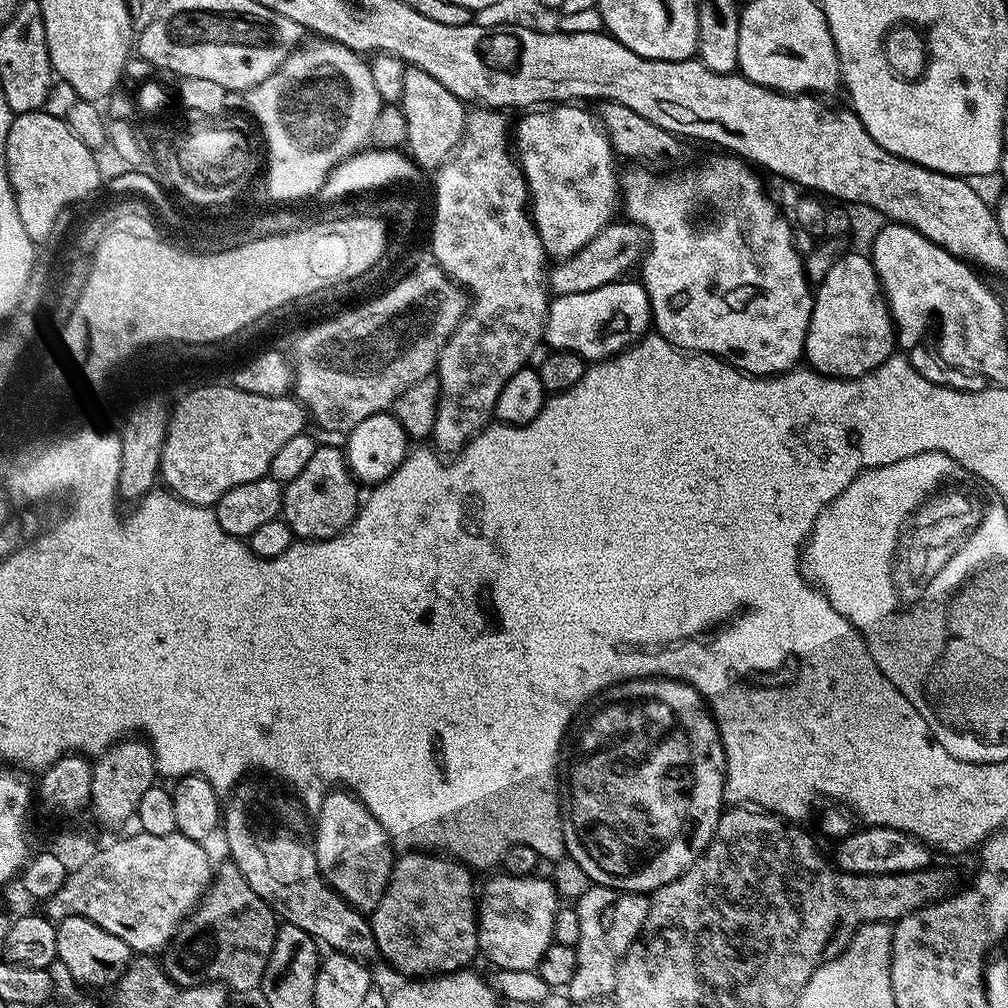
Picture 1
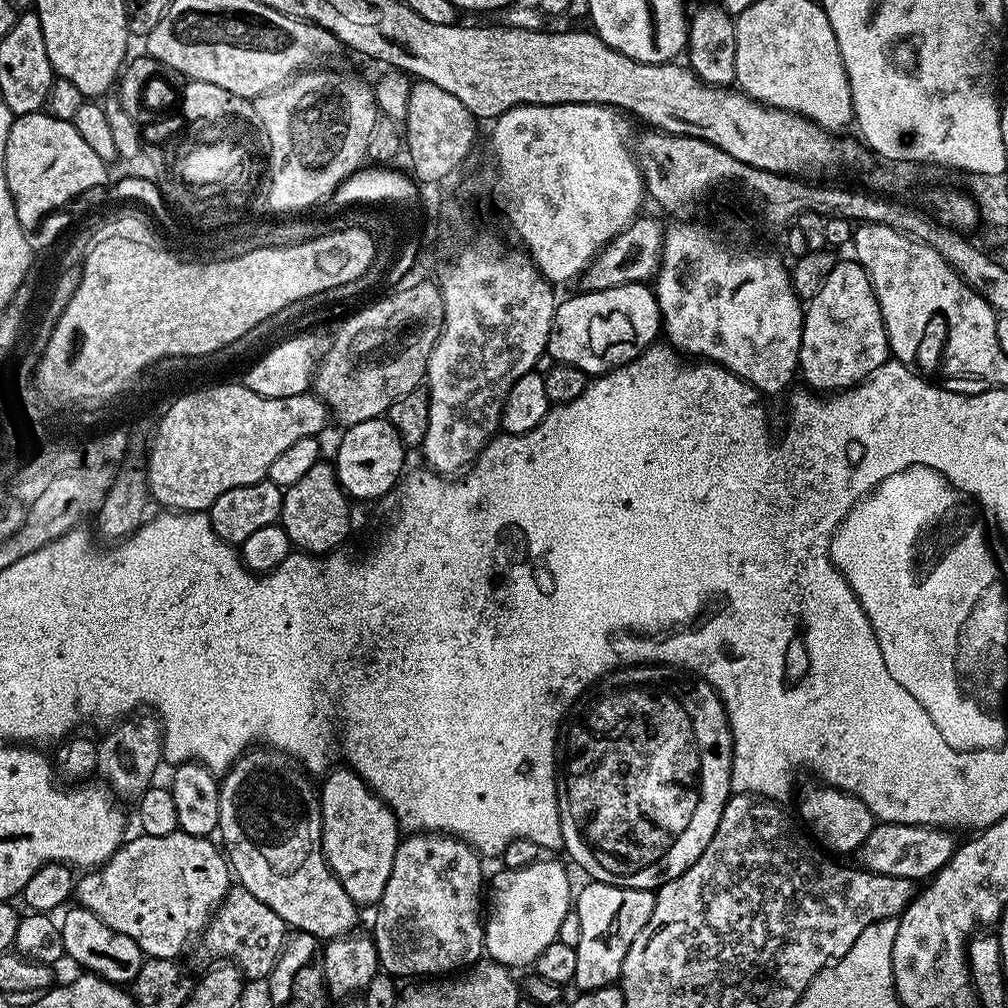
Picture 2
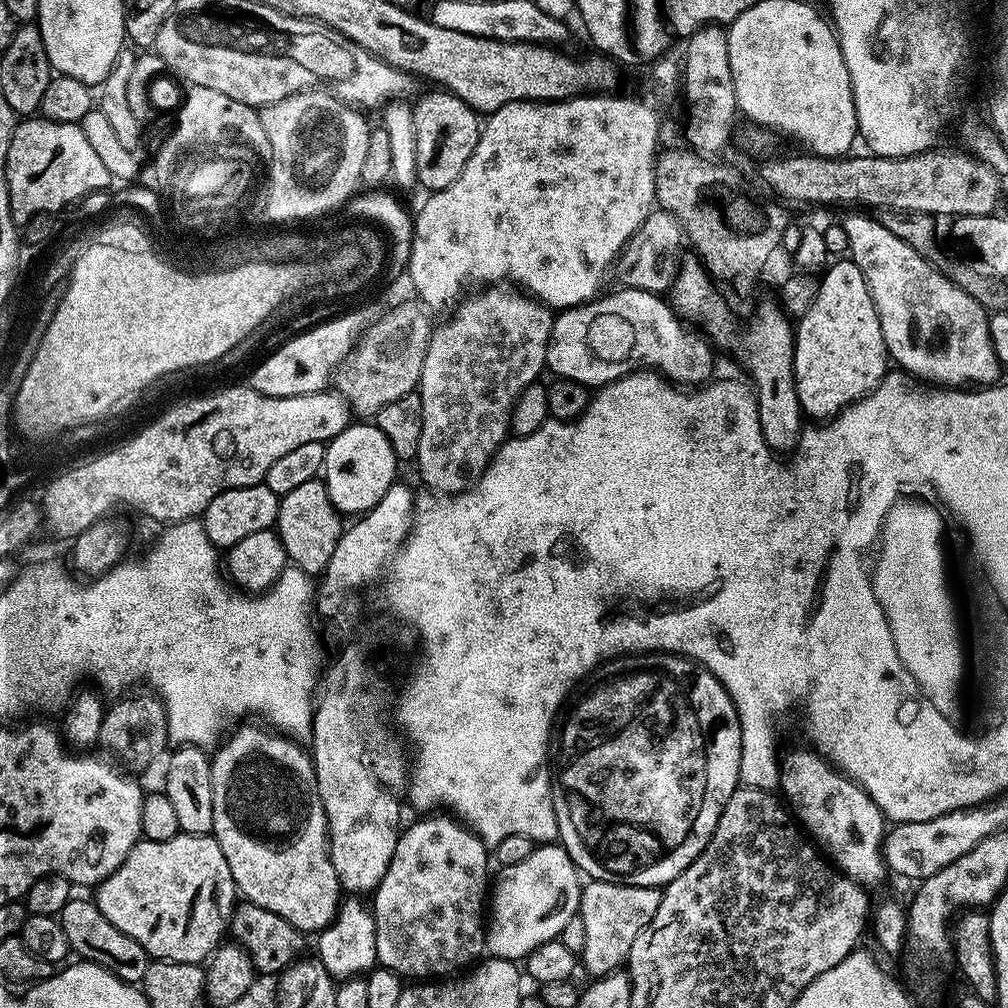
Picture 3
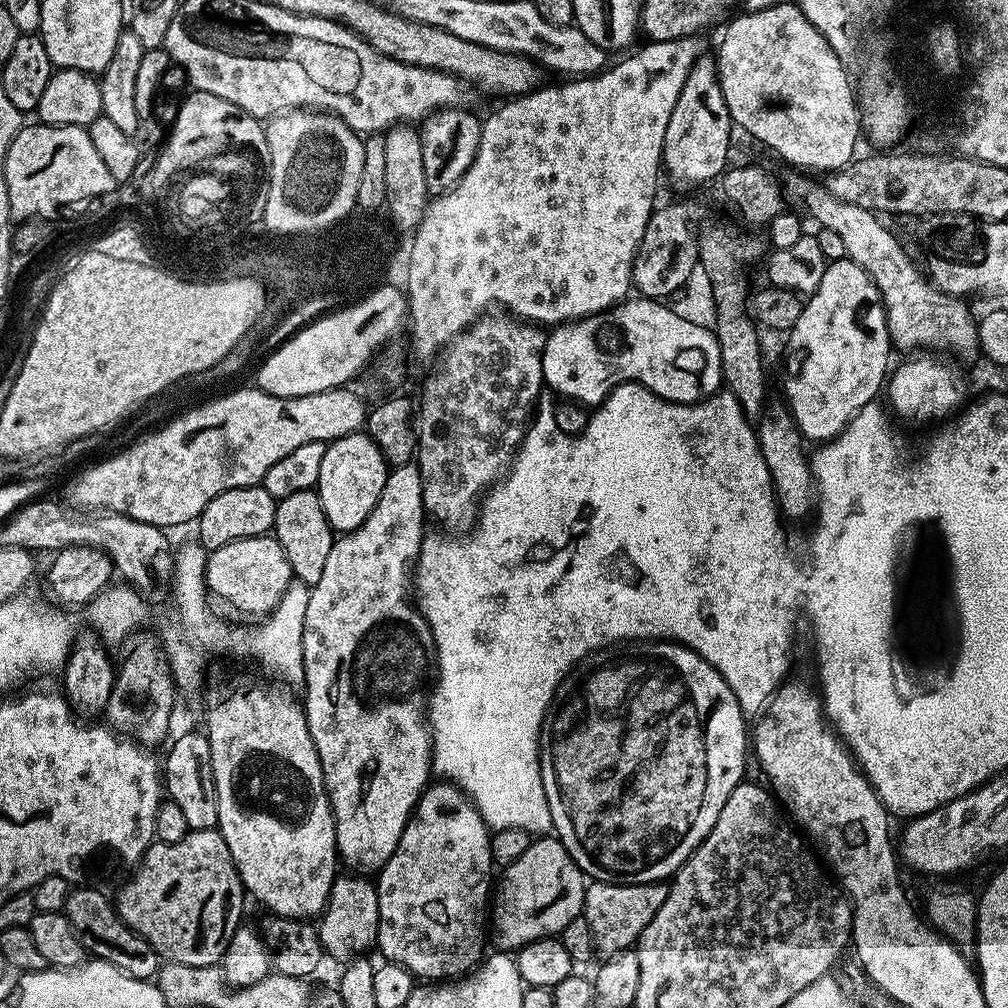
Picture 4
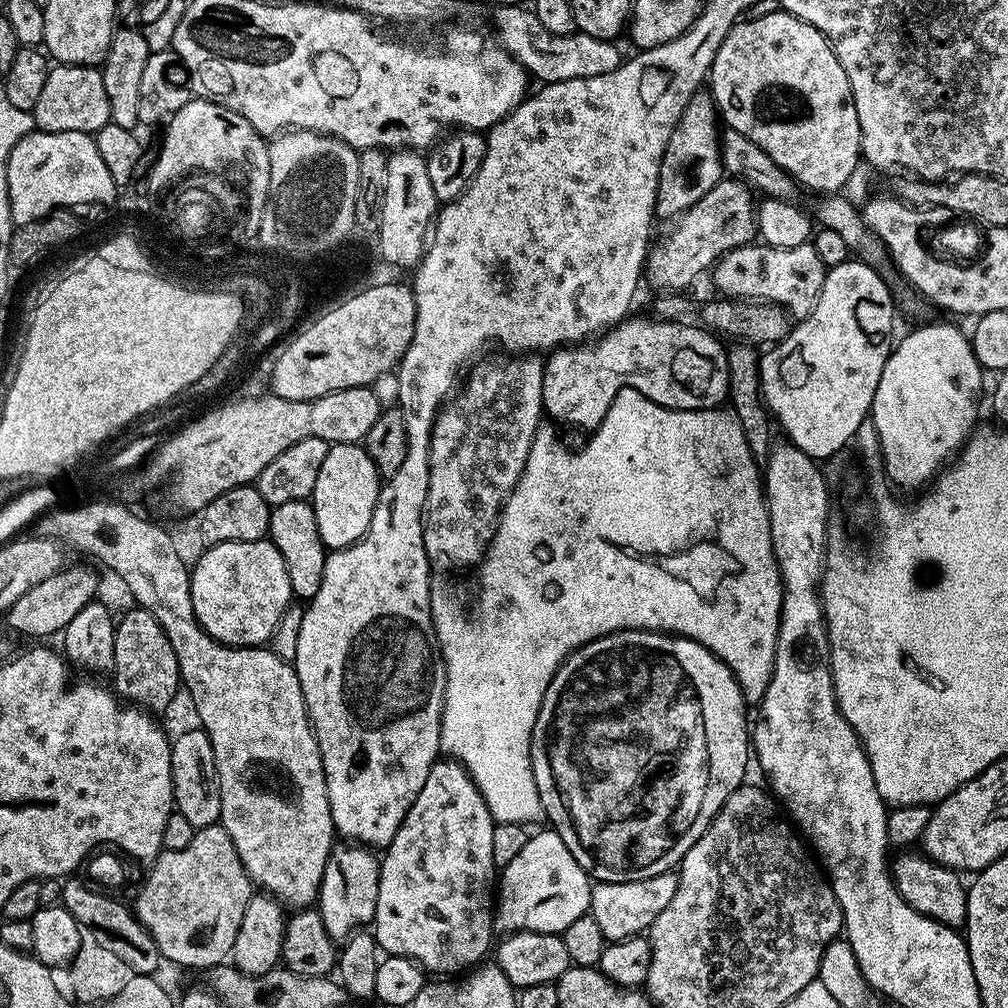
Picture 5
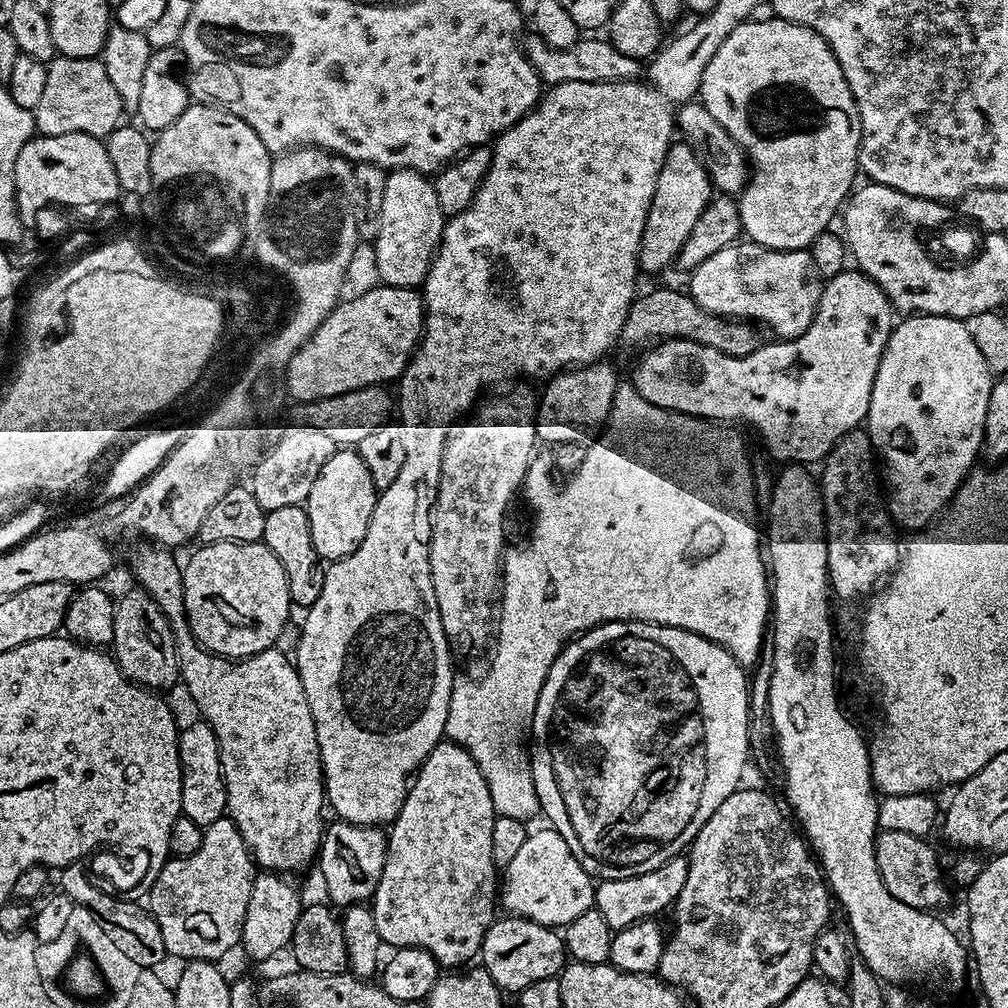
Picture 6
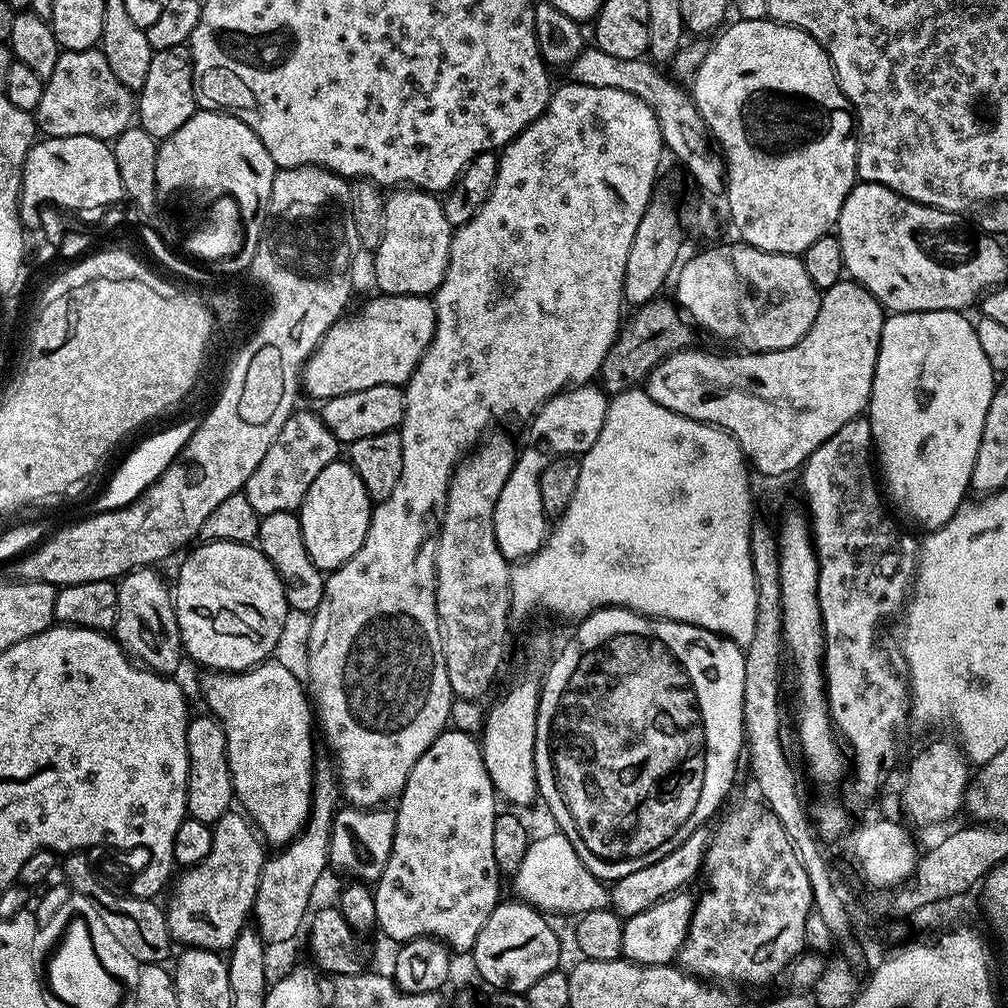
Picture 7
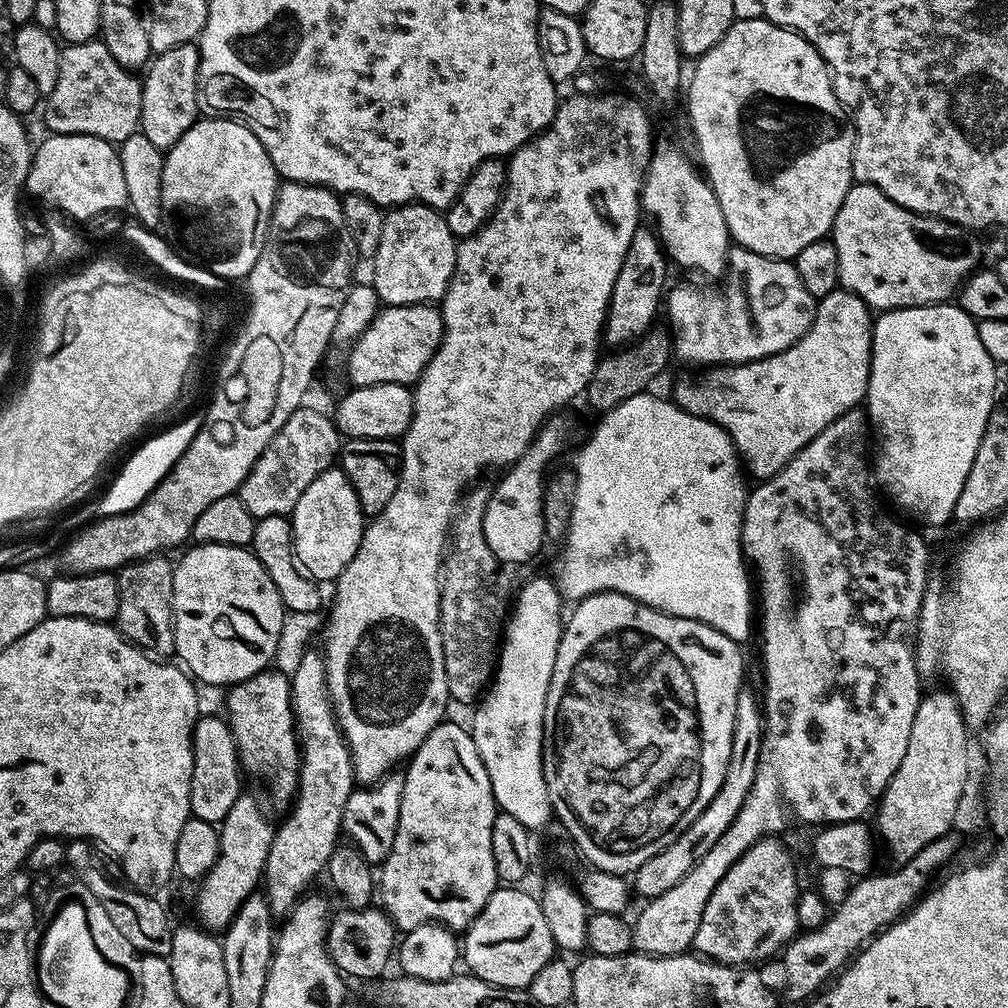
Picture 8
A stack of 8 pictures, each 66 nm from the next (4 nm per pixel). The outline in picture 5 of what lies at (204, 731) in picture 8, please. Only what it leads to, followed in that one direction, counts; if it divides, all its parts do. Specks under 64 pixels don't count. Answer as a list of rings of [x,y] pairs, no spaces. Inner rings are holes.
[[[193,726],[174,736],[170,750],[170,766],[172,767],[172,803],[175,811],[181,812],[190,822],[190,826],[197,829],[217,823],[220,819],[220,787],[216,777],[214,746],[210,746],[210,738],[203,728]]]

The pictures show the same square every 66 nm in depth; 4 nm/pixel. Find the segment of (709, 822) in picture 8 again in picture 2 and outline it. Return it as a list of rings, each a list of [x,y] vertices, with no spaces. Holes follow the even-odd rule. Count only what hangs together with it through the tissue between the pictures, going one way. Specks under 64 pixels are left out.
[[[588,882],[584,889],[577,891],[574,896],[574,911],[578,914],[578,923],[582,925],[582,934],[578,938],[576,953],[578,963],[574,969],[572,984],[580,992],[593,992],[599,988],[611,988],[619,981],[622,962],[626,962],[626,950],[630,950],[630,945],[634,938],[650,922],[650,914],[654,914],[654,902],[656,901],[655,891],[647,888],[623,888],[613,884],[597,884]]]

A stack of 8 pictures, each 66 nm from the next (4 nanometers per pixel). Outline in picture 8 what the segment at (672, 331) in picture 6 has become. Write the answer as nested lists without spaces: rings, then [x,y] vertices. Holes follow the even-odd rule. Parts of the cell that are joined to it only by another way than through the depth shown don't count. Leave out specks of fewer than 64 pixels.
[[[656,326],[645,332],[627,350],[608,355],[596,361],[596,369],[586,389],[588,404],[596,414],[609,412],[614,406],[626,402],[626,398],[634,398],[638,393],[645,391],[649,387],[648,383],[667,366],[668,359],[673,359],[674,341],[665,329],[663,332]]]

